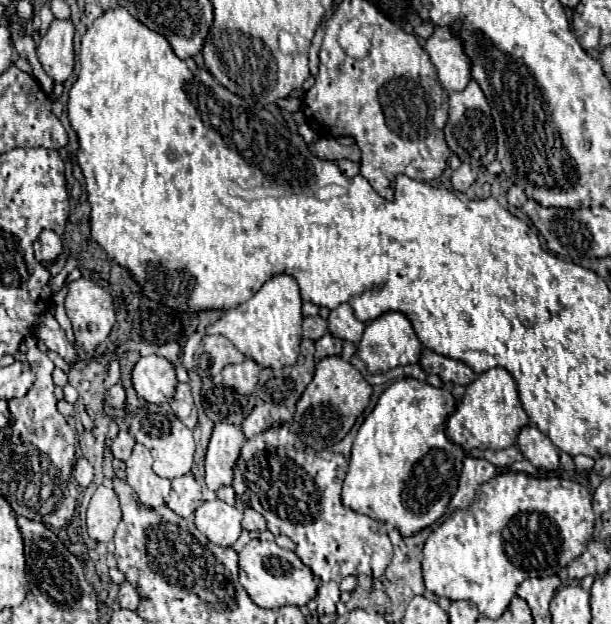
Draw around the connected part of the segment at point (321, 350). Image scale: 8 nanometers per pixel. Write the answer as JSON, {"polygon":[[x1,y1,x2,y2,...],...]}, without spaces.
{"polygon":[[327,333,319,341,315,341,315,359,319,361,329,355,341,355,341,349,343,349,343,341]]}

